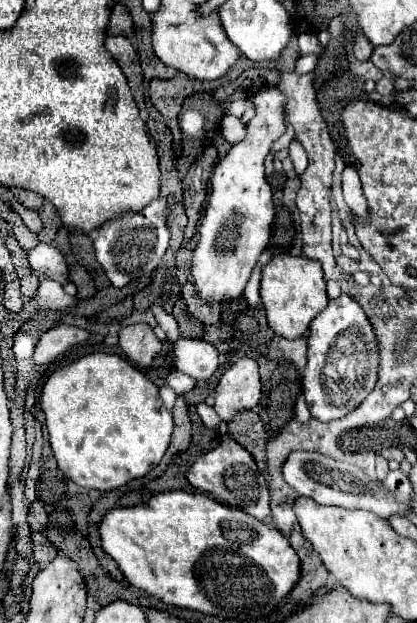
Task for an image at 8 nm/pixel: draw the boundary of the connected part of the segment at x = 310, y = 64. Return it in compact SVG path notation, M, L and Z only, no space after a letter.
M310 53L310 55L301 56L295 65L295 70L298 74L306 74L314 71L318 62L318 55Z

